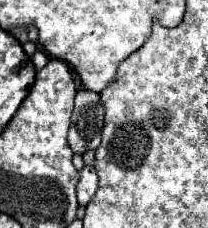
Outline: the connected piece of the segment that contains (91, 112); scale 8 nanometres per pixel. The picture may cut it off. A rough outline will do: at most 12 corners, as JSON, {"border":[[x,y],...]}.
{"border":[[77,91],[69,129],[73,153],[99,147],[105,107]]}

